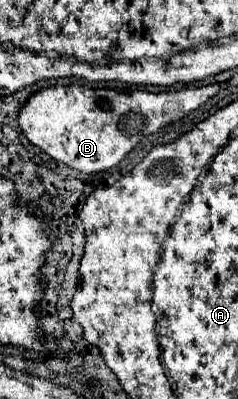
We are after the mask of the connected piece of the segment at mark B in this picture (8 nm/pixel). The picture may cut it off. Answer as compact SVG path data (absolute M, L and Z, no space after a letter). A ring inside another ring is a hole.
M84 85L46 87L36 91L18 113L18 125L26 139L80 173L100 173L116 167L144 135L182 119L180 111L194 111L210 97L208 87L188 87L182 91L114 91L88 89Z

